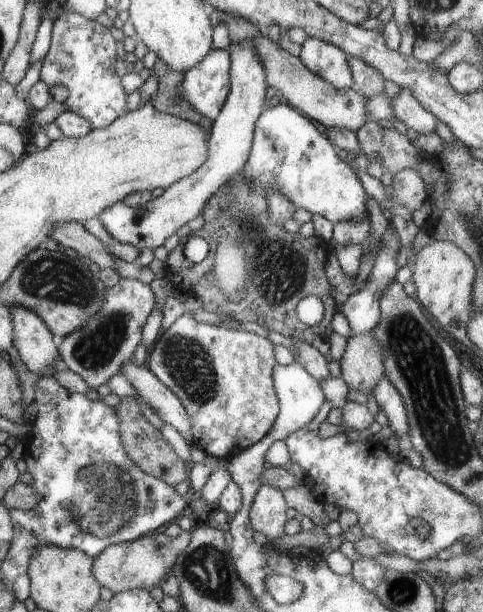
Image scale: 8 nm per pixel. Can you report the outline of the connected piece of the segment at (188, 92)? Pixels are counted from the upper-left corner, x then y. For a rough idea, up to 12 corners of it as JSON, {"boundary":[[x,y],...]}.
{"boundary":[[229,50],[184,72],[176,96],[214,122],[230,91]]}

